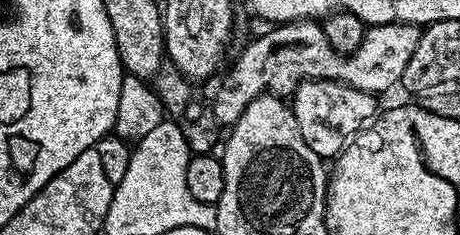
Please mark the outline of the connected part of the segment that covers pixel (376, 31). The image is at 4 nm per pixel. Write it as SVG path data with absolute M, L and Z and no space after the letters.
M312 18L282 23L265 30L269 31L246 45L213 99L213 115L224 125L239 121L243 109L247 109L255 97L266 93L292 96L298 85L307 79L345 83L348 87L368 91L374 97L380 96L380 91L389 91L400 84L403 69L407 69L407 61L411 61L422 33L422 28L415 23L379 23L366 30L359 49L355 49L353 55L341 55L331 41L327 41L324 26Z

